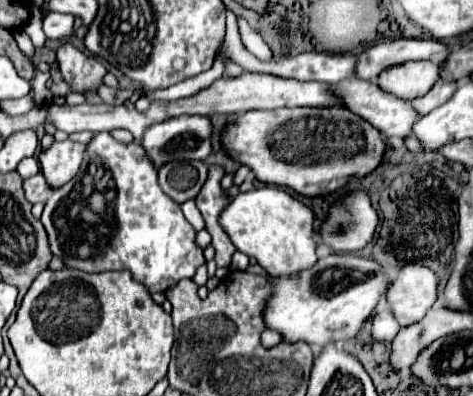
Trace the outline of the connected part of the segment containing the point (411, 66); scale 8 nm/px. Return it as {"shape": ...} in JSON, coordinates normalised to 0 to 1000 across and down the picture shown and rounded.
{"shape":[[[863,154],[803,184],[799,215],[850,250],[901,240],[930,199],[930,169],[913,154]]]}

